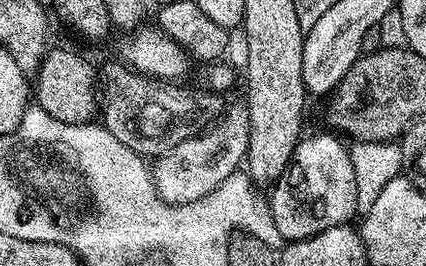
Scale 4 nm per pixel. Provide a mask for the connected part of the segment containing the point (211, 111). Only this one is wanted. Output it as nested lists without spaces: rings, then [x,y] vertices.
[[[108,64],[99,69],[98,80],[102,91],[98,96],[98,108],[102,116],[104,112],[104,128],[110,130],[122,146],[130,146],[130,150],[142,157],[166,155],[178,146],[178,142],[200,135],[225,111],[225,101],[220,101],[223,99],[211,90],[203,92],[200,88],[180,88],[184,86],[141,76],[120,64]]]

